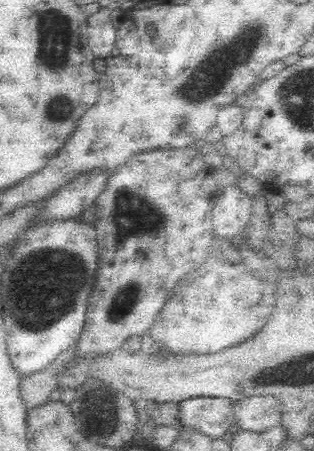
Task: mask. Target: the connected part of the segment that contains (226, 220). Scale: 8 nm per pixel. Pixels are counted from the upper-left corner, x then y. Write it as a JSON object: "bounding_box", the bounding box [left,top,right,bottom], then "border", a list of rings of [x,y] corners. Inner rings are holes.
{"bounding_box":[213,187,251,237],"border":[[[225,187],[213,207],[215,233],[221,237],[235,237],[247,223],[251,215],[251,197],[239,187]]]}

